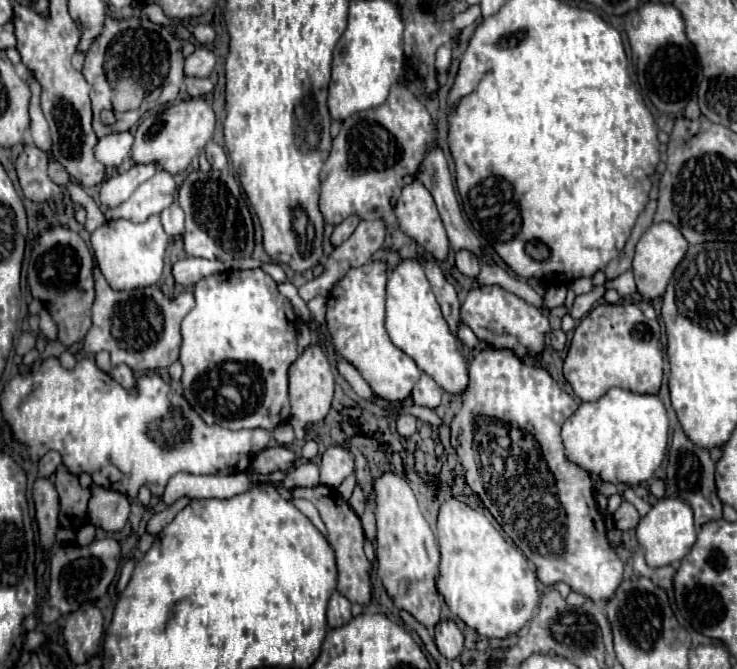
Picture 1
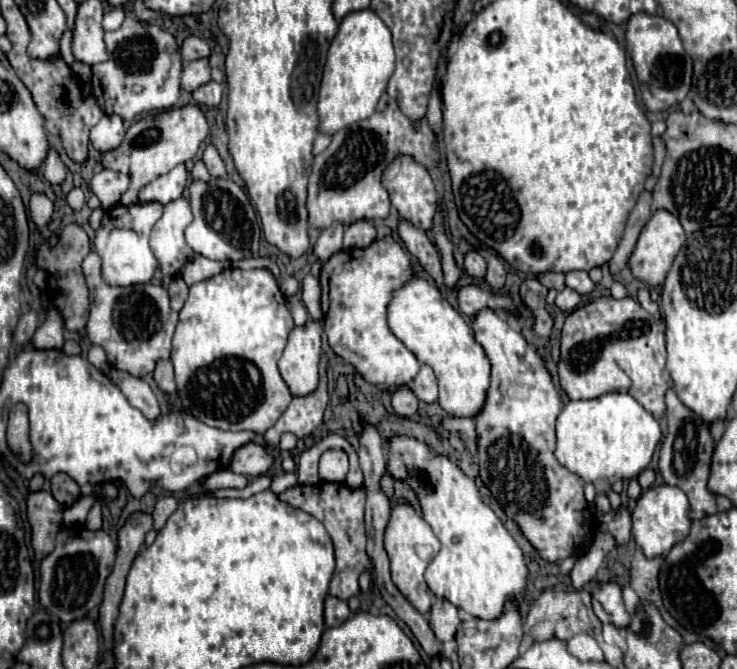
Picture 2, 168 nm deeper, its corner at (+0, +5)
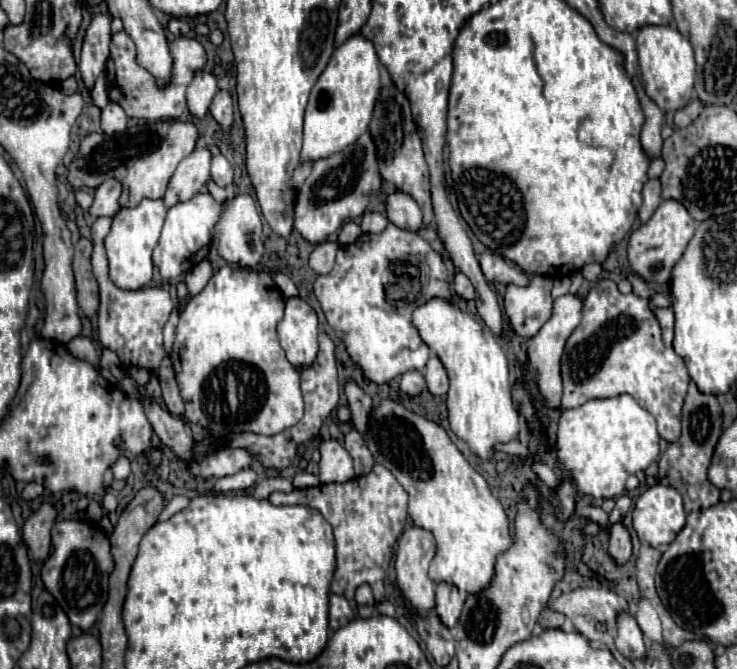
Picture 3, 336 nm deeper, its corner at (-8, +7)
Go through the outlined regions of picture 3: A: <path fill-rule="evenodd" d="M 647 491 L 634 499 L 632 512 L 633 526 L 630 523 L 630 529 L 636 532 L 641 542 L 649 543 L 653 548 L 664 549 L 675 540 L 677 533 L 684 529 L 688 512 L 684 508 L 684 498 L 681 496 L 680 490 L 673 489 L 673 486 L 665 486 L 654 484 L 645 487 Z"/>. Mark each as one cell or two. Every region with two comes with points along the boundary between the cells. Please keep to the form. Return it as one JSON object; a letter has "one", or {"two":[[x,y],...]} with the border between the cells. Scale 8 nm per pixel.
{"A":"one"}

